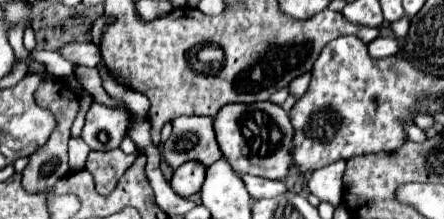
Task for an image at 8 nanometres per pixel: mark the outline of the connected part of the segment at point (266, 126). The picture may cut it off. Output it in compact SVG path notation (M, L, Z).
M269 101L261 103L229 103L213 117L217 145L223 157L239 175L257 175L267 179L285 179L291 169L291 137L293 129L287 113Z

